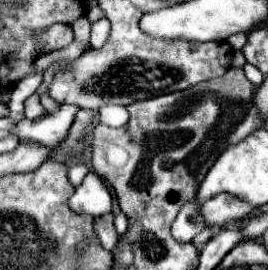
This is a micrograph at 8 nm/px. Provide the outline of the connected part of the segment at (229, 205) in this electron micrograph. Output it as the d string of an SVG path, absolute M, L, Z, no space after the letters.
M219 193L211 197L209 201L199 205L199 213L207 227L225 227L237 219L243 219L251 213L249 205L243 205L243 201L231 197L229 193Z

